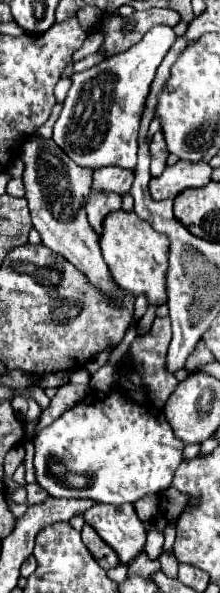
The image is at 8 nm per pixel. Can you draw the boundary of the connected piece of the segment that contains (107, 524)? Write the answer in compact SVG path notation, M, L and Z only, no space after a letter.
M95 503L83 517L85 523L89 523L101 535L101 539L117 551L123 565L143 551L147 533L133 505Z

